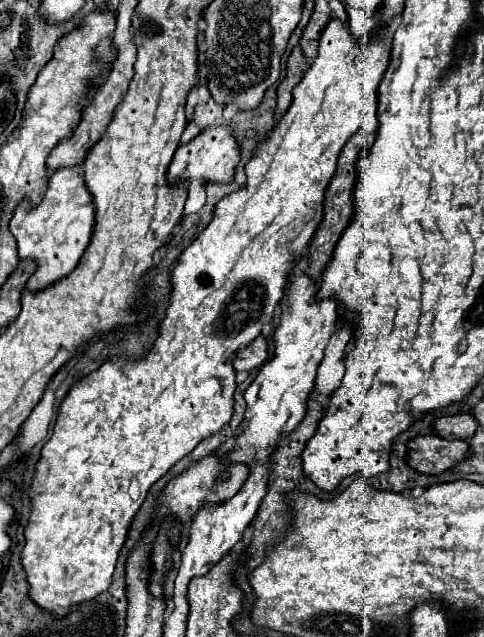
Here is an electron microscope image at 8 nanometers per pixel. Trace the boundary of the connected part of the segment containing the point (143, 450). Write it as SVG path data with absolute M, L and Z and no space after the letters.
M332 18L332 22L326 26L326 30L322 32L320 38L320 50L316 60L312 62L310 70L304 74L302 82L294 88L294 98L290 108L286 110L286 114L278 120L278 124L266 134L266 138L262 142L258 142L256 152L252 156L252 160L246 164L246 186L224 196L216 206L214 206L214 216L208 222L208 226L196 236L196 240L182 250L182 254L176 260L176 266L170 274L170 282L172 282L172 292L170 292L170 302L164 314L164 320L160 322L158 328L158 338L154 340L152 348L148 350L146 356L132 360L132 362L124 362L124 366L120 366L116 360L108 360L106 364L102 364L96 372L84 376L78 384L74 384L68 392L68 396L64 398L64 402L60 404L60 412L54 424L54 434L52 438L44 444L42 448L42 456L36 464L36 474L34 474L34 482L30 488L30 500L32 500L32 512L30 512L30 520L26 526L26 546L22 550L22 566L24 572L28 576L28 584L30 584L30 598L42 606L44 610L50 610L58 616L68 614L70 608L76 606L76 602L84 602L84 600L92 600L94 596L98 596L100 592L108 590L108 586L112 586L112 574L118 562L118 552L124 546L126 538L128 538L128 530L130 524L134 520L134 516L138 514L142 502L146 500L146 494L150 490L152 484L156 484L180 458L184 458L186 454L190 454L194 450L194 446L208 438L210 434L222 430L230 418L232 418L232 408L234 408L234 390L236 390L236 370L232 366L232 358L236 358L236 354L248 346L256 336L260 336L264 324L268 324L272 320L272 314L276 310L276 306L280 304L288 282L290 282L290 274L296 268L298 260L302 258L302 252L306 250L314 230L318 228L320 220L322 220L322 202L324 202L324 192L328 188L328 182L336 170L336 160L340 150L344 148L344 144L363 127L363 133L368 135L375 131L378 126L377 121L377 96L378 86L382 82L382 76L388 68L390 62L390 42L388 36L384 32L382 26L376 26L376 30L372 32L370 40L366 44L360 44L354 36L352 30L348 26L348 22L342 22L340 18Z

